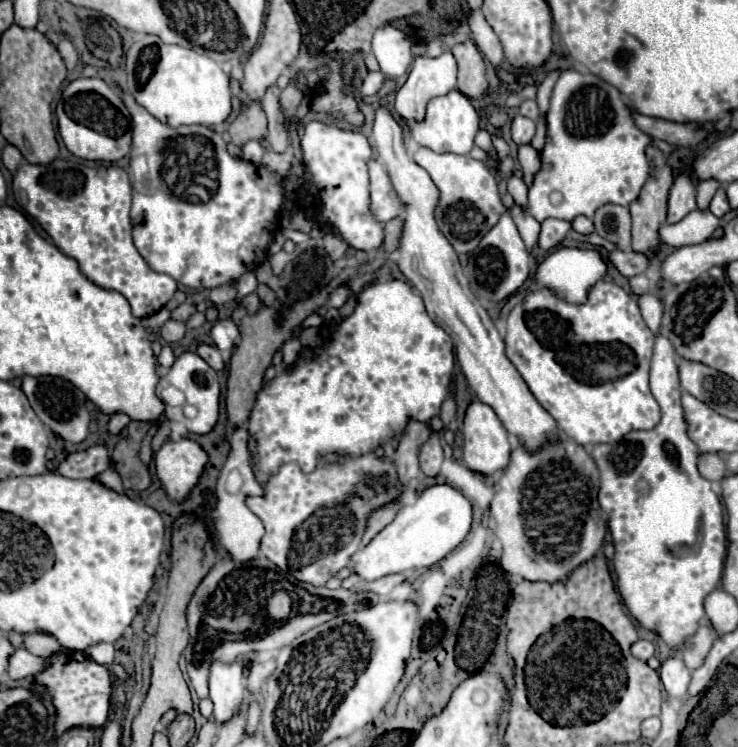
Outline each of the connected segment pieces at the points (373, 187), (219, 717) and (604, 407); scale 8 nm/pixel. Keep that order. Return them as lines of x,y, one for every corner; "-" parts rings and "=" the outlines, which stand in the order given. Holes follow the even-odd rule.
370,160
368,172
370,172
370,210
372,210
372,216
378,222
388,222
402,212
402,204
396,198
396,192
392,190
392,184
390,184
390,178
388,178
386,170
380,166
380,162
=
214,662
210,668
210,700
214,702
212,718
218,726
240,714
244,700
244,668
236,662
=
600,280
596,282
596,286
590,290
588,294
588,302
586,304
568,304
568,302
562,302
558,300
550,290
546,288
538,288
534,292
530,292
520,304
516,304
512,308
512,312
508,314
508,320
506,320
506,356
508,360
516,366
516,370
520,372
520,376
524,378
524,382
528,384
530,392
534,394
534,398
540,402
540,406
552,414
552,418
558,422
558,428
568,436
572,438
576,444
580,446
592,446
592,444
612,444
612,442
618,442
624,434
632,432
632,430
650,430
654,428
658,422
660,422
660,406
658,402
654,400
652,392
650,392
650,386
648,386
648,370
650,370
650,358
652,358
652,346
654,346
654,334
652,330
644,324
642,316
640,316
640,310
634,302
634,298
624,292
618,284
610,282
610,280
-
606,360
620,360
618,362
610,362
612,370
616,372
614,378
604,378
604,370
608,366

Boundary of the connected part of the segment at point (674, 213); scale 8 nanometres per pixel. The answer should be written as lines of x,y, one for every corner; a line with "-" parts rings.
686,174
678,176
674,186
670,188
668,198
668,224
680,222
686,214
696,210
696,186
694,180

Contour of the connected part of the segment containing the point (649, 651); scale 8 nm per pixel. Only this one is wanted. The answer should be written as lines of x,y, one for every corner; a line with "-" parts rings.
638,640
638,642
632,646
632,656
640,658
640,660
652,658
654,652
656,652
656,648
654,648
654,644
648,642
648,640

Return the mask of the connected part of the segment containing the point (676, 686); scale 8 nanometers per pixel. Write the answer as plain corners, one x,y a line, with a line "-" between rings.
670,656
666,662
662,662
662,666
658,670
658,676
660,676
668,696
682,698
688,692
688,684
690,684
692,674
684,666
680,656

